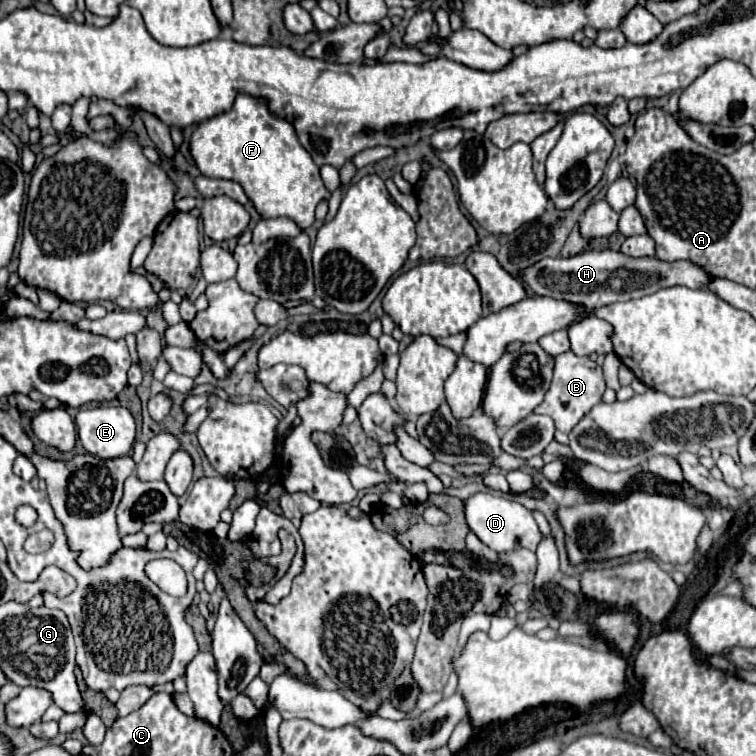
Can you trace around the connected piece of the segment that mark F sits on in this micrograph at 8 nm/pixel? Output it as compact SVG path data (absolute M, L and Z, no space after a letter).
M239 94L229 112L201 122L191 136L189 152L203 176L239 182L263 218L287 216L305 230L315 222L317 204L331 198L319 176L319 166L299 144L293 126L273 116L265 100L249 94Z

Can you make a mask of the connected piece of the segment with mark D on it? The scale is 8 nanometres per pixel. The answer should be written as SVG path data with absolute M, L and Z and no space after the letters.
M502 492L477 493L469 496L465 500L465 522L469 526L471 532L475 532L475 536L489 546L495 552L511 552L517 548L529 548L529 550L537 550L539 542L541 542L541 532L539 526L531 514L531 510L527 510L525 506L521 506L514 500L505 498Z

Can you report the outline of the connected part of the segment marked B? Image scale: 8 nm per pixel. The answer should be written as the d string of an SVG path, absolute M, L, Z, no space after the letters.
M571 350L565 354L555 356L555 370L553 370L553 380L551 386L545 394L545 400L535 408L537 414L547 414L553 418L555 428L561 432L571 432L577 422L599 402L603 402L603 392L605 392L605 380L601 374L601 366L597 366L593 360L587 356L577 356Z

